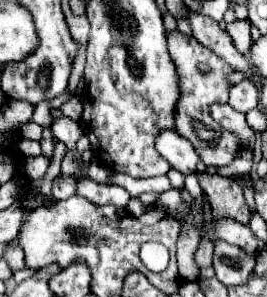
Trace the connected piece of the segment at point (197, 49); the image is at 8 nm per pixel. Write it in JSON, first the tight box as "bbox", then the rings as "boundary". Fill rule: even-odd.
{"bbox":[167,30,241,168],"boundary":[[[179,30],[167,32],[167,46],[169,46],[169,54],[173,56],[177,76],[179,76],[179,100],[175,106],[175,130],[193,144],[193,148],[197,150],[197,154],[201,156],[201,160],[207,168],[231,164],[231,160],[241,150],[239,140],[235,134],[225,132],[219,124],[213,122],[213,118],[209,116],[209,106],[215,102],[227,102],[229,88],[231,88],[227,76],[235,70],[231,66],[225,66],[225,62],[221,62],[221,58],[217,58],[217,54],[213,54],[211,50],[205,50],[205,46],[201,46],[193,36],[181,34]],[[199,64],[205,64],[209,70],[201,72]]]}

